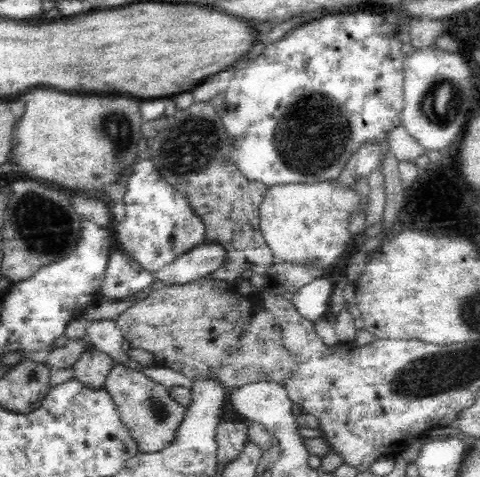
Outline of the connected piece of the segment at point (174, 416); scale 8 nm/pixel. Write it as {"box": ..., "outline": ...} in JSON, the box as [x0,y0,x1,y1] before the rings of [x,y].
{"box":[104,363,186,454],"outline":[[[123,363],[113,365],[104,388],[113,397],[126,432],[130,434],[141,454],[156,453],[171,446],[177,427],[186,416],[186,409],[169,395],[169,388],[155,383],[155,380],[140,370],[133,370]]]}

